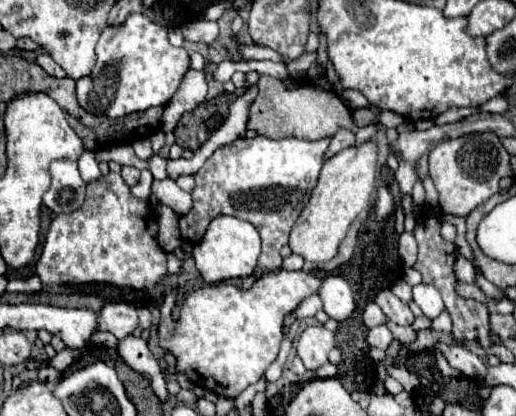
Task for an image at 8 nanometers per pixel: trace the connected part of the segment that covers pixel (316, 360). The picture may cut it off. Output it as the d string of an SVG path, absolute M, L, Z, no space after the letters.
M309 326L297 344L297 356L307 370L317 370L329 362L329 352L335 346L335 334L323 326Z

